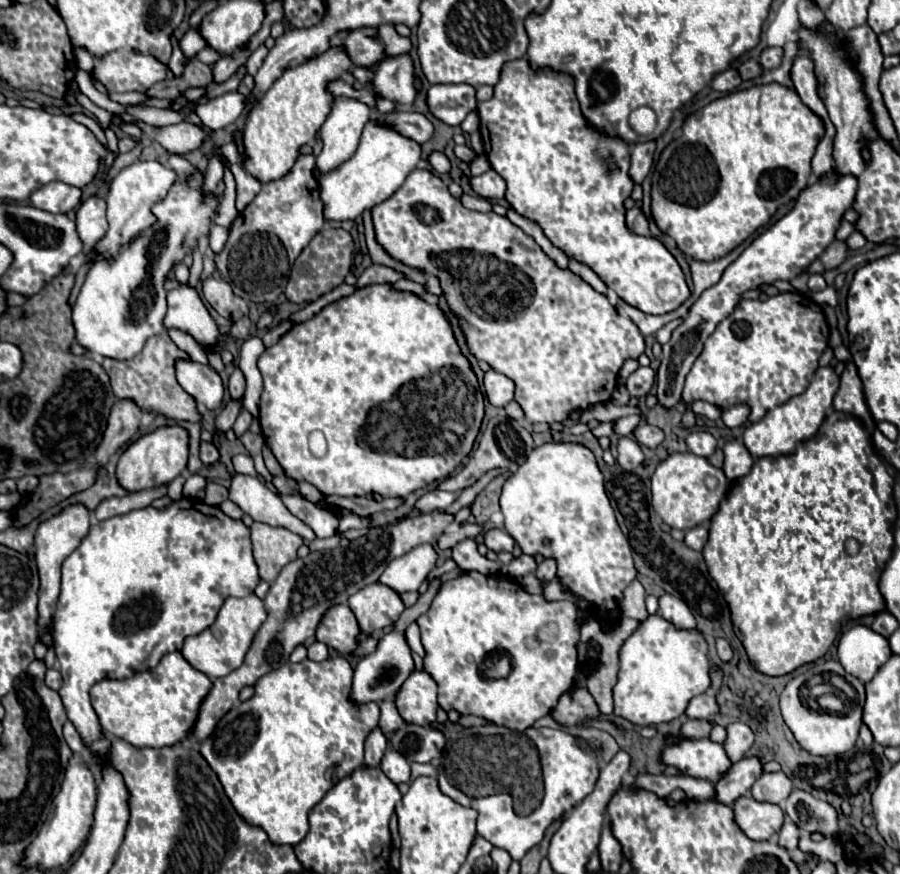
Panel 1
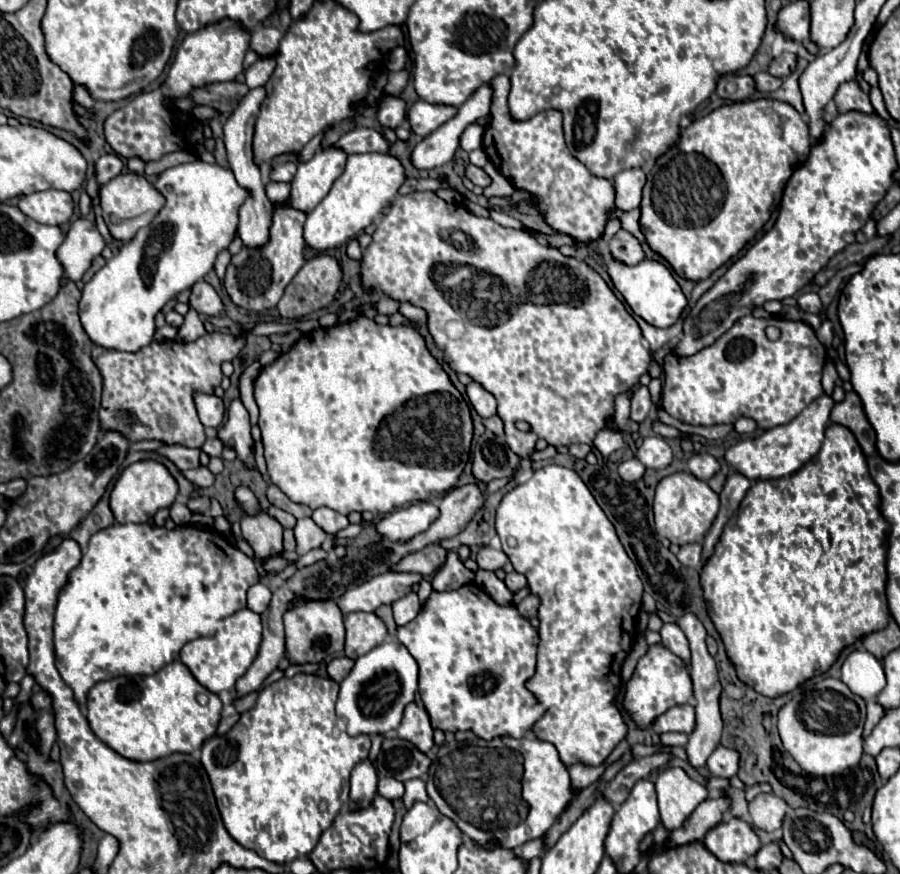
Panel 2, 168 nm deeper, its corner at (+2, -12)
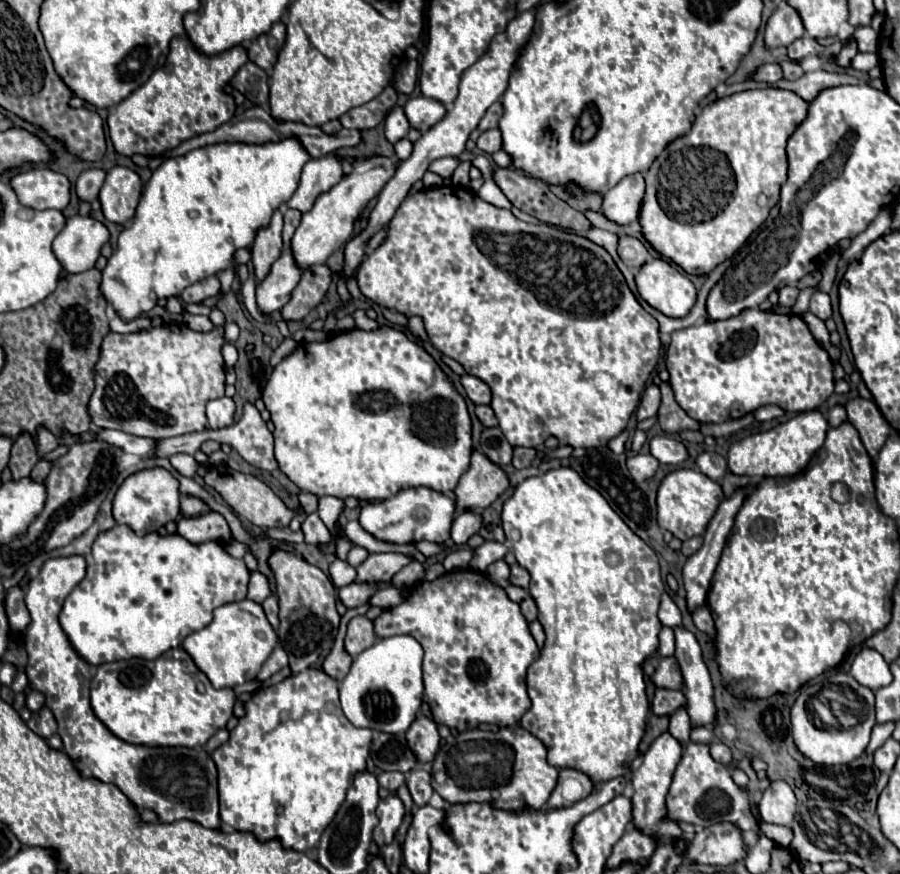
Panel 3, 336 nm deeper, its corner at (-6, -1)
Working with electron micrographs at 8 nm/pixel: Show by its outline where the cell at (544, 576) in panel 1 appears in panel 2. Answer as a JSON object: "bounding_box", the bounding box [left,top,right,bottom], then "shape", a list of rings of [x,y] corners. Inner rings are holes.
{"bounding_box":[517,594,539,618],"shape":[[[529,594],[525,600],[521,600],[521,602],[517,604],[517,608],[519,608],[519,612],[521,612],[525,618],[537,616],[537,610],[539,610],[539,596]]]}

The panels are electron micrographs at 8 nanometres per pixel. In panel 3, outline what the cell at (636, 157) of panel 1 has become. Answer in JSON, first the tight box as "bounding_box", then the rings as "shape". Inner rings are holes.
{"bounding_box":[601,173,645,225],"shape":[[[641,173],[621,179],[613,189],[609,189],[603,195],[601,203],[603,217],[617,225],[633,223],[639,217],[643,193],[645,193],[645,179]]]}

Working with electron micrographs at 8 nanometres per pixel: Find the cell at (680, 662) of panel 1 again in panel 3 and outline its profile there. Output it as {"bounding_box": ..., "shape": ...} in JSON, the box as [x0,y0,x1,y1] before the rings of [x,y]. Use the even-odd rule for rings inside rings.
{"bounding_box":[653,657,683,689],"shape":[[[661,657],[657,673],[653,673],[653,683],[655,687],[665,687],[665,689],[681,689],[683,687],[683,675],[679,669],[679,663],[675,657]]]}

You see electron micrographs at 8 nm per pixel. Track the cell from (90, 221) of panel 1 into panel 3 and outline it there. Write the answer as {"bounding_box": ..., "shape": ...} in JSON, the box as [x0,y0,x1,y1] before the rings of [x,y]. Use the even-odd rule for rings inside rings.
{"bounding_box":[53,215,109,273],"shape":[[[75,215],[53,241],[53,253],[67,273],[91,269],[101,247],[109,241],[109,231],[101,221]]]}

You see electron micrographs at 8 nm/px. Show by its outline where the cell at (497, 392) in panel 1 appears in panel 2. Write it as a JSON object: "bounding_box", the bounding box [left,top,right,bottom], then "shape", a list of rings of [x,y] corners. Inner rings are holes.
{"bounding_box":[467,382,497,418],"shape":[[[471,382],[467,386],[467,396],[469,396],[471,406],[477,410],[477,414],[481,418],[491,418],[491,416],[497,414],[497,400],[495,400],[495,396],[491,396],[491,392],[487,392],[481,384]]]}

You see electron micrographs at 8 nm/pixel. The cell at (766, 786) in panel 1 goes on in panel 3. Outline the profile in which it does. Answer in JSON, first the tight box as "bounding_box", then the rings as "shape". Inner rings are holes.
{"bounding_box":[759,781,797,825],"shape":[[[773,781],[765,791],[759,803],[759,813],[765,823],[773,825],[791,825],[797,809],[797,799],[793,789],[785,781]]]}

